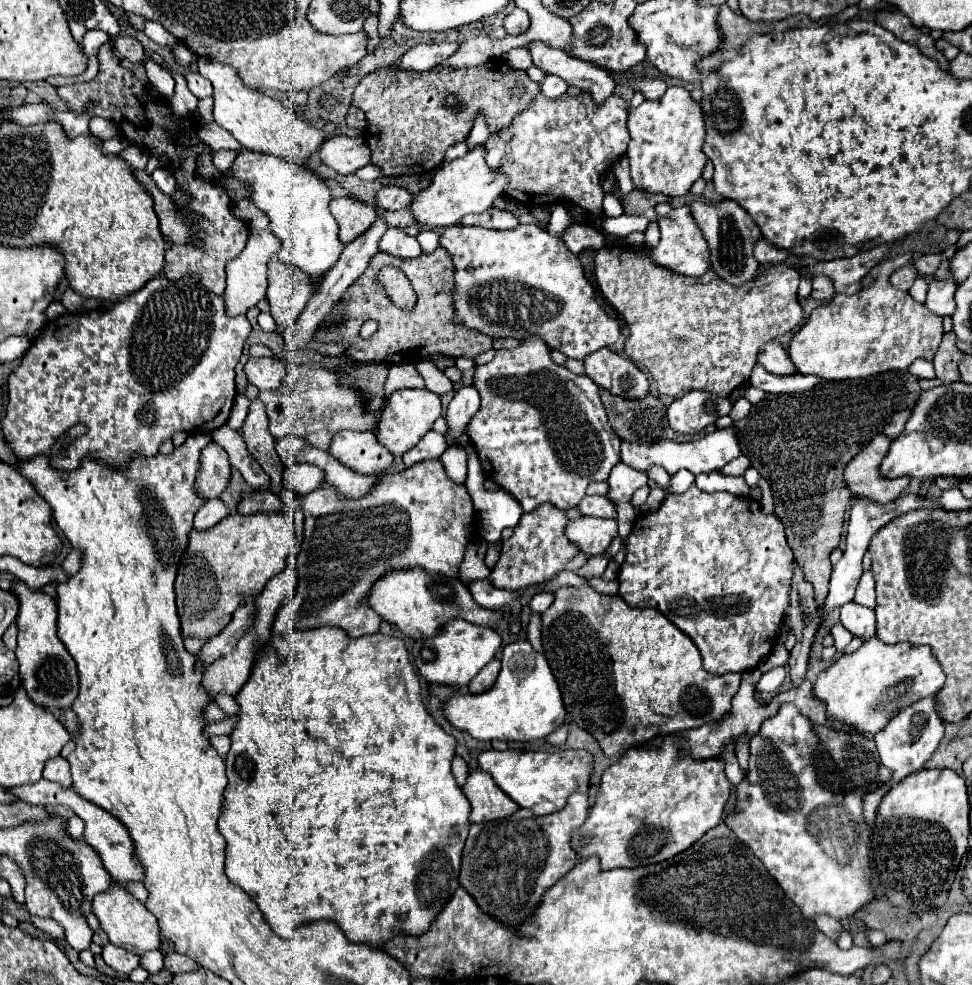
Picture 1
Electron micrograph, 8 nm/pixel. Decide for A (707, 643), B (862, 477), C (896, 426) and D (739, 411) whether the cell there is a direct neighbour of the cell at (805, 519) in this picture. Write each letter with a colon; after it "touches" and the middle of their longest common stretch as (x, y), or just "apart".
A: touches (785, 535)
B: touches (849, 462)
C: touches (893, 415)
D: touches (746, 416)

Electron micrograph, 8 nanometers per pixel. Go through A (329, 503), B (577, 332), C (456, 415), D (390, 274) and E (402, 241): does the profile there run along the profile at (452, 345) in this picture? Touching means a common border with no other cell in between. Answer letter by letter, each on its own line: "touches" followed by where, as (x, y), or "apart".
A: apart
B: touches (452, 302)
C: apart
D: touches (389, 294)
E: touches (398, 257)

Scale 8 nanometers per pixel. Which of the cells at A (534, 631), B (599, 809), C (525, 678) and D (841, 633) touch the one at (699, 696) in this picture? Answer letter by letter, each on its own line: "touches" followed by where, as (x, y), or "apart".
A: touches (541, 634)
B: touches (626, 750)
C: touches (557, 684)
D: apart

